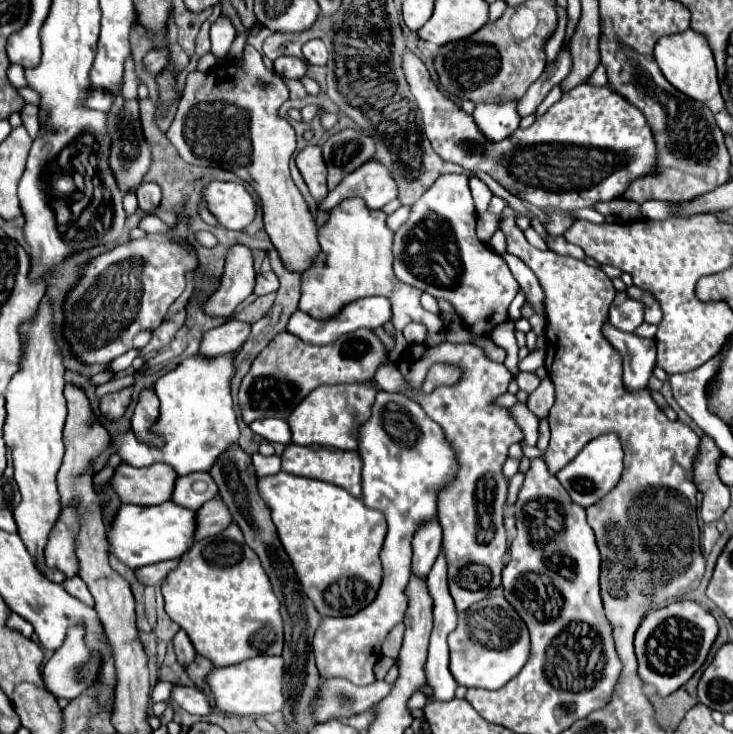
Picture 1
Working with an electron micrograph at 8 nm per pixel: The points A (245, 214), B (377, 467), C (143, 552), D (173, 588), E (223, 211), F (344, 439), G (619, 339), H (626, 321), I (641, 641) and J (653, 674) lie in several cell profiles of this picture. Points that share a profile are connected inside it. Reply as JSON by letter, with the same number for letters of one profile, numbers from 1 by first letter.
{"A":1,"B":2,"C":3,"D":4,"E":1,"F":5,"G":6,"H":7,"I":8,"J":8}

